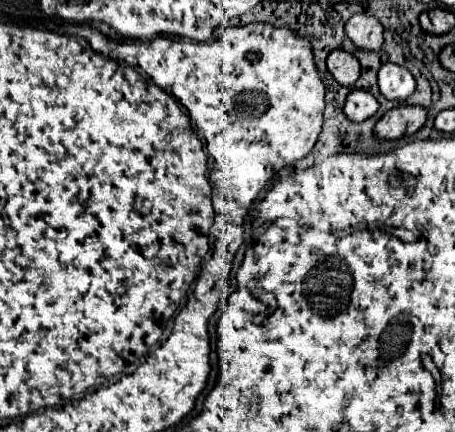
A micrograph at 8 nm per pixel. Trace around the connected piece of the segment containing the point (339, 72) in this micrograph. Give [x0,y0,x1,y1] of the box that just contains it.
[326,50,360,86]

